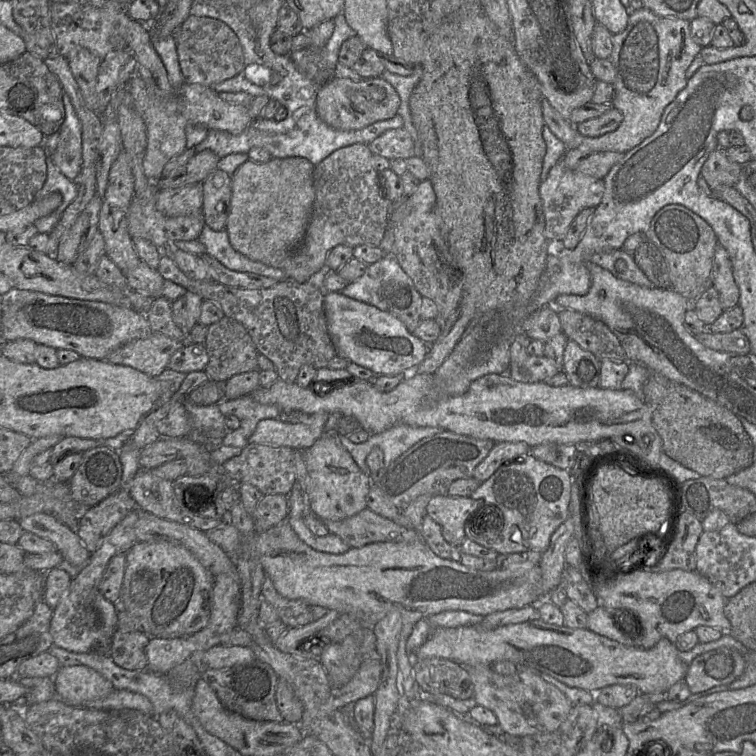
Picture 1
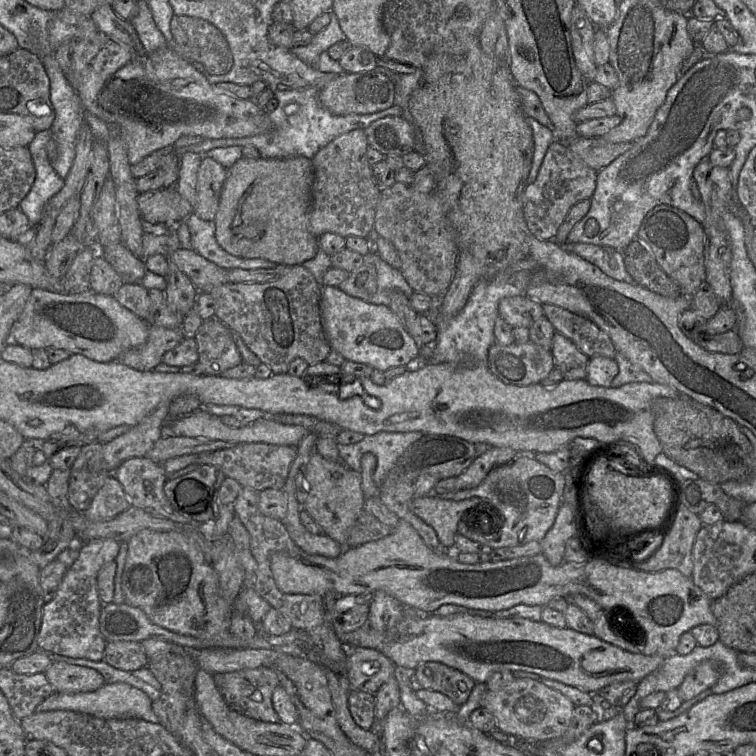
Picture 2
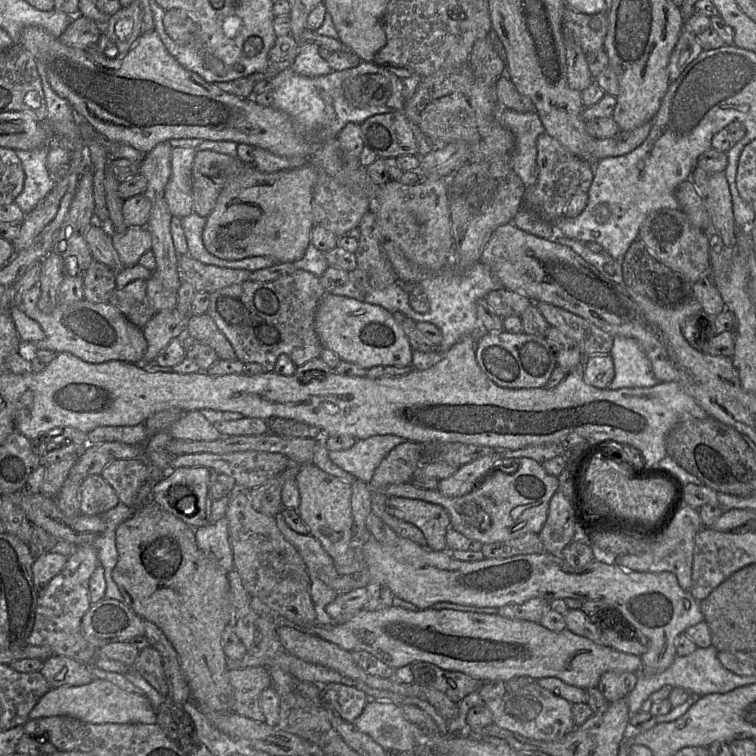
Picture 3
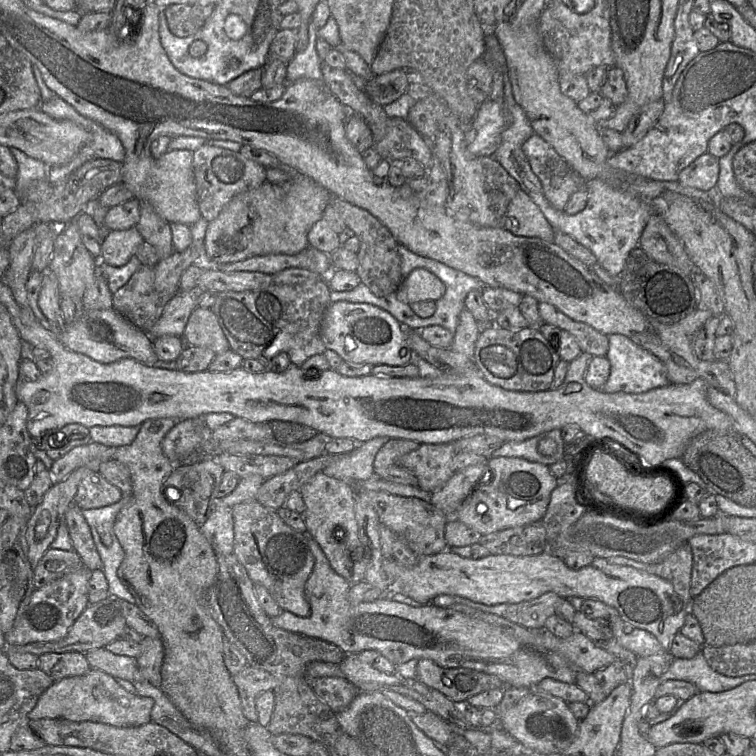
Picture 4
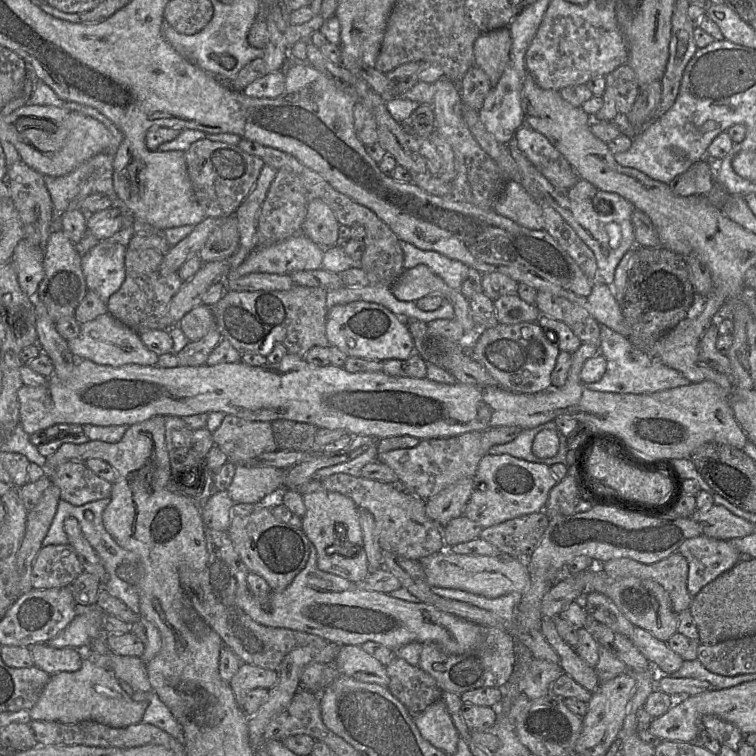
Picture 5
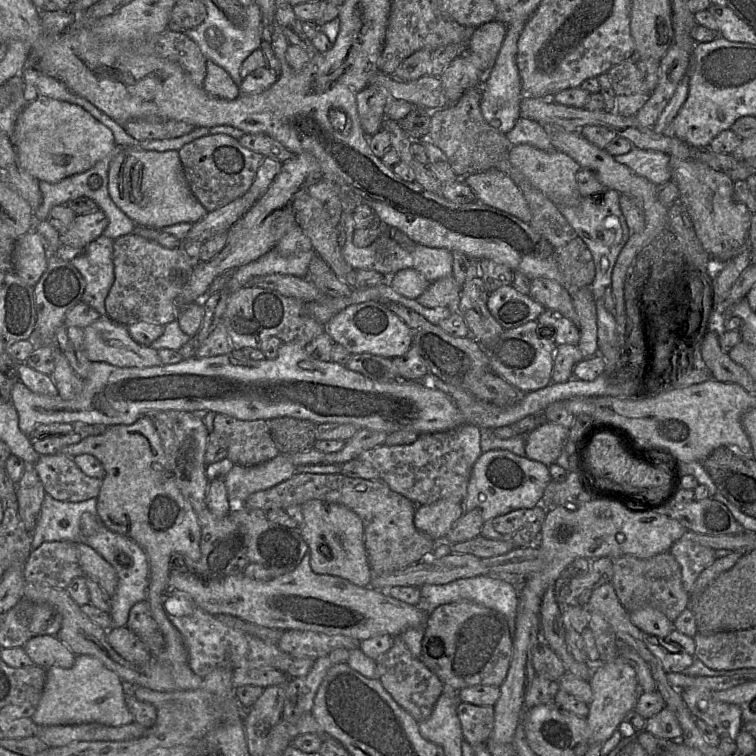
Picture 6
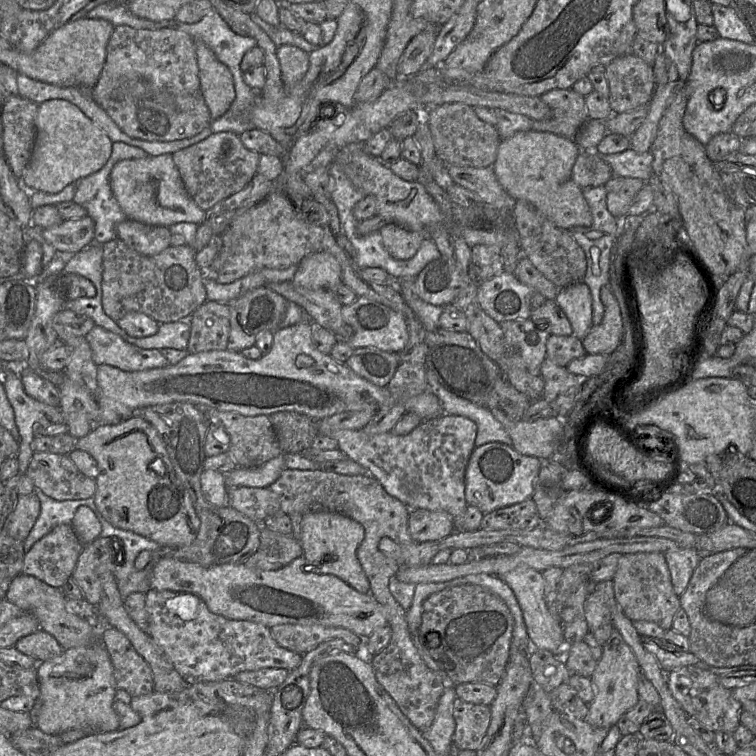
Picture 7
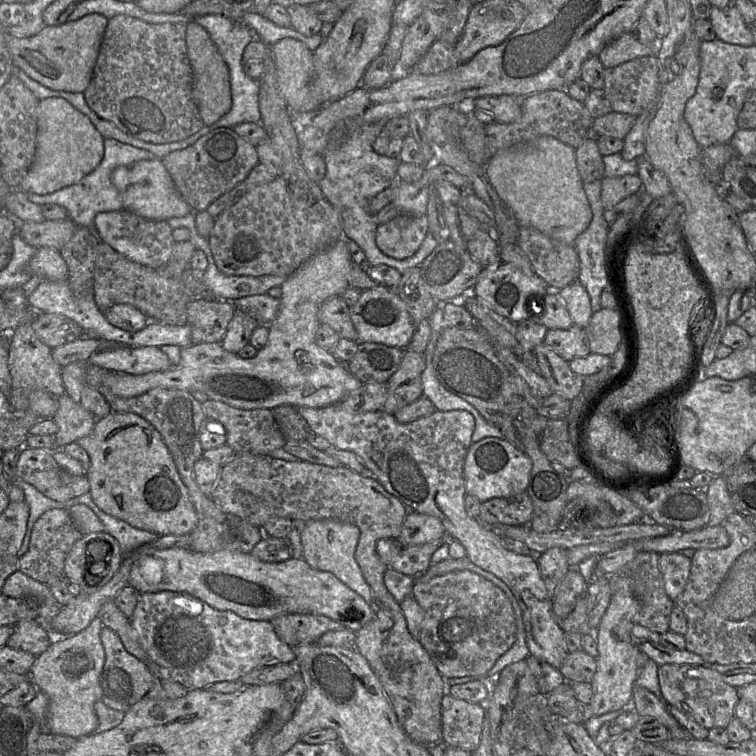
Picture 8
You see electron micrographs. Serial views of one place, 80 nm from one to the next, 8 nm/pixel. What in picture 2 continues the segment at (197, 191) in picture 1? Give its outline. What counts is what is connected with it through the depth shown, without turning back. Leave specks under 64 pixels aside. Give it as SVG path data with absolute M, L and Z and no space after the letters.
M174 187L140 193L137 204L142 220L150 225L186 220L194 212L194 207Z

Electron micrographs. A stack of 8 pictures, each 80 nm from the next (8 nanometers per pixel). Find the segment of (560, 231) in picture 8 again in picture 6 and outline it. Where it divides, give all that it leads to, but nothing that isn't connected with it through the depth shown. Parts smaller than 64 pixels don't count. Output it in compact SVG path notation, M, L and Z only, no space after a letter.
M520 144L510 146L508 158L513 167L558 208L571 207L578 204L580 195L576 186L575 176L580 166L567 154L555 148L545 151L528 144Z

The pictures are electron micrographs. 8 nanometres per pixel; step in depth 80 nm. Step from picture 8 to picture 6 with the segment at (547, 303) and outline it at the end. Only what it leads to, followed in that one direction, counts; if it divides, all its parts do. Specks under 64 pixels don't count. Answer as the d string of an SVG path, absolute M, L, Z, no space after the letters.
M545 309L536 319L544 335L552 338L557 345L578 345L580 333L578 327L561 313Z

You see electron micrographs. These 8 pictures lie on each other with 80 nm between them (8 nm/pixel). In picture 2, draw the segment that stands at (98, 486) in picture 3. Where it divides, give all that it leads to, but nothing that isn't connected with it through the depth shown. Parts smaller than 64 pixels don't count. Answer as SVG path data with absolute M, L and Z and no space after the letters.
M109 476L103 479L91 504L82 513L91 522L102 522L115 517L130 507L131 503L121 483Z

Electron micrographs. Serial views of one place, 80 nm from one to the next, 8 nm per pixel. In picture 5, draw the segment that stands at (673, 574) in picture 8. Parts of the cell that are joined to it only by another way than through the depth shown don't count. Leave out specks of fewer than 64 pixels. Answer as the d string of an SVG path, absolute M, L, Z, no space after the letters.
M703 535L687 539L677 552L688 562L687 589L692 597L741 560L741 554L727 540Z

